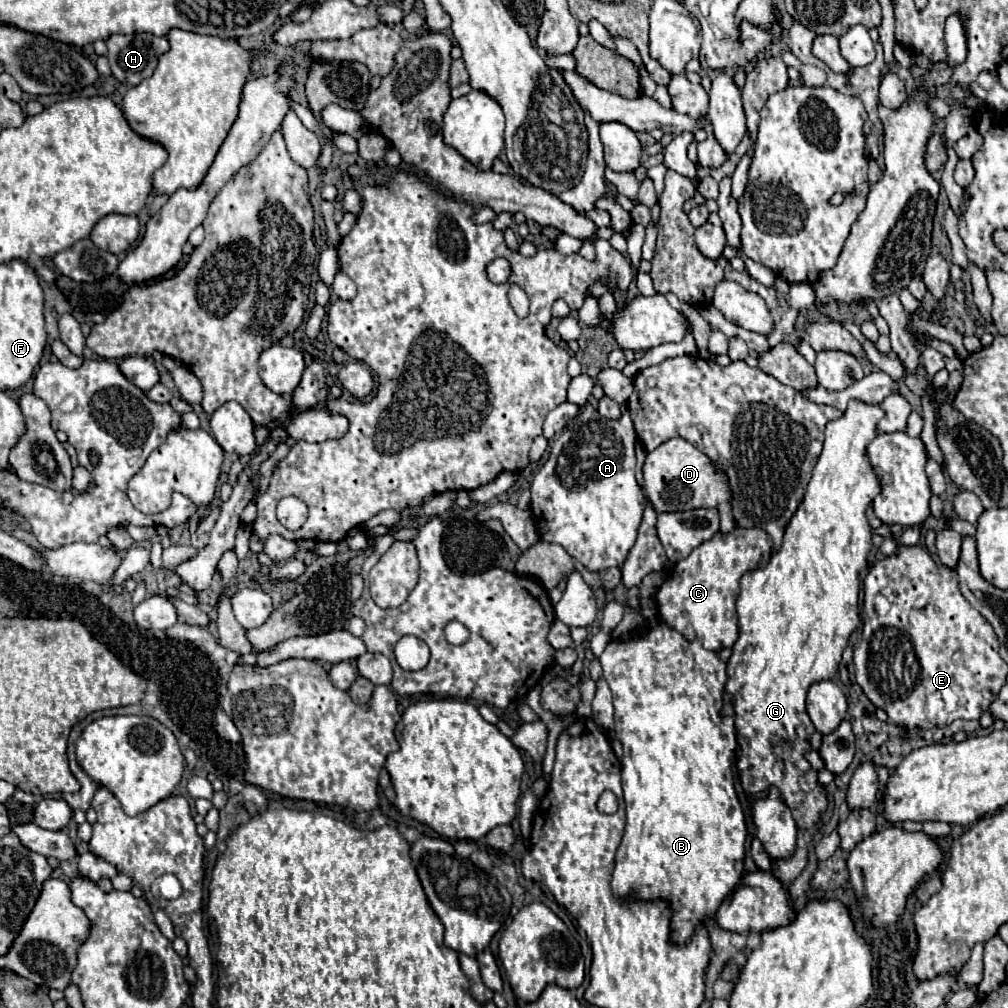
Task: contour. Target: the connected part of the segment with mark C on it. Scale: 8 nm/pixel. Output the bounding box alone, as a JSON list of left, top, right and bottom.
[656,525,772,653]

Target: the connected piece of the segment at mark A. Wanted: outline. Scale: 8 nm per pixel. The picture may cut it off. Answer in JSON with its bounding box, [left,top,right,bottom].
[532,407,644,571]

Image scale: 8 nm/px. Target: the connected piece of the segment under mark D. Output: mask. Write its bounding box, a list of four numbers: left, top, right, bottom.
[644,437,736,531]

